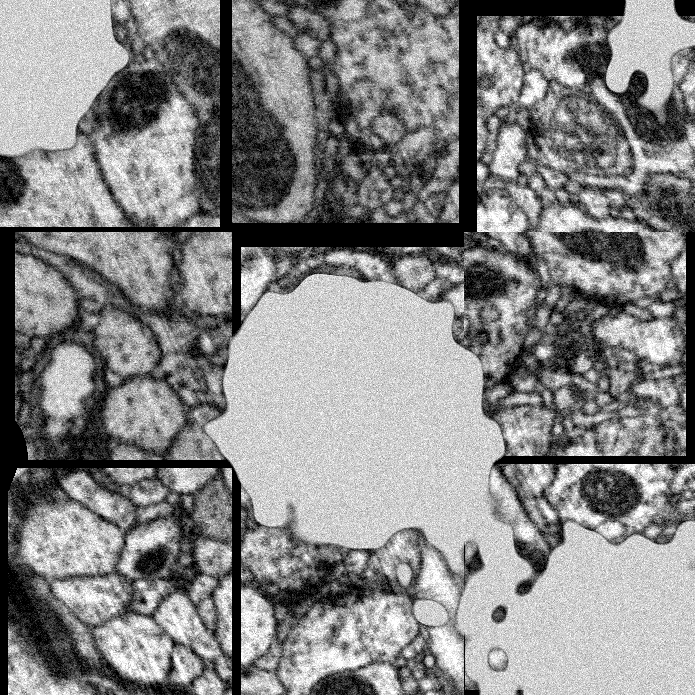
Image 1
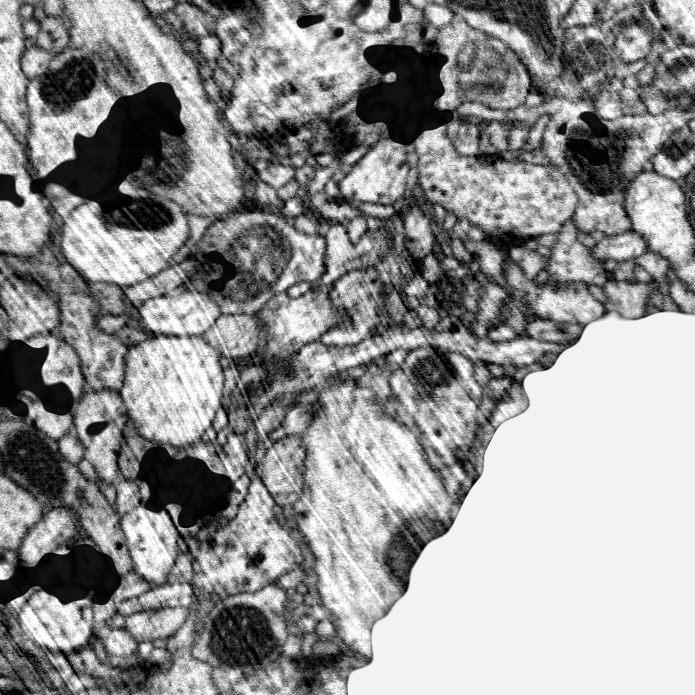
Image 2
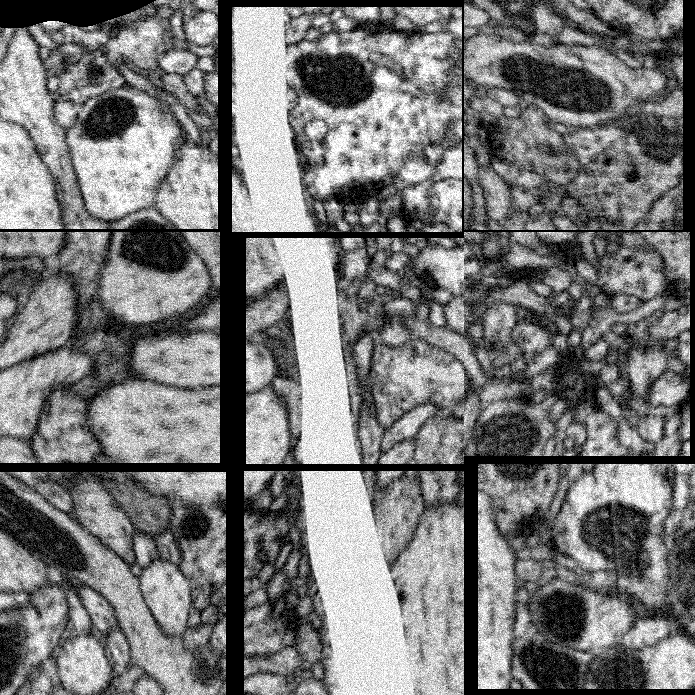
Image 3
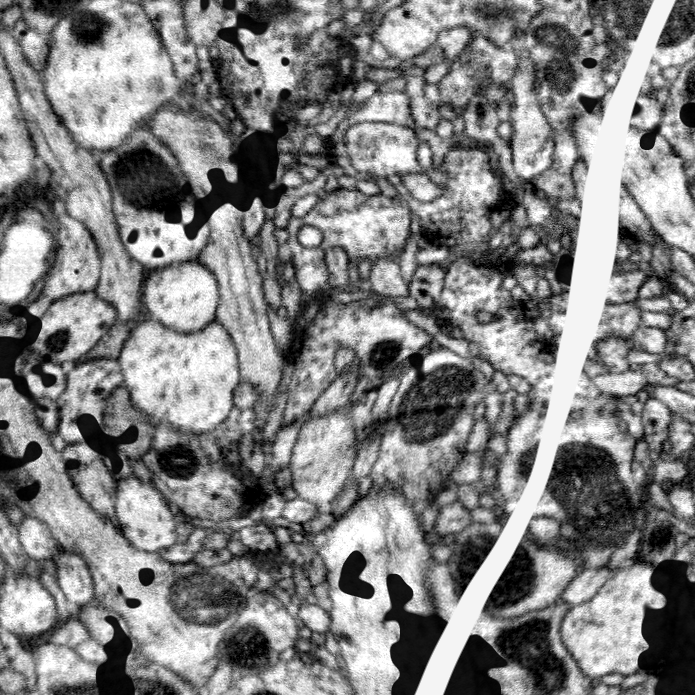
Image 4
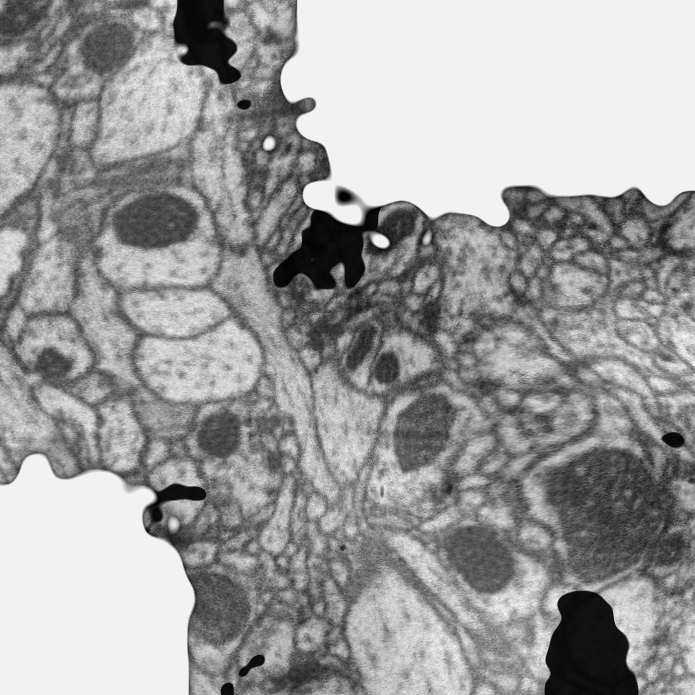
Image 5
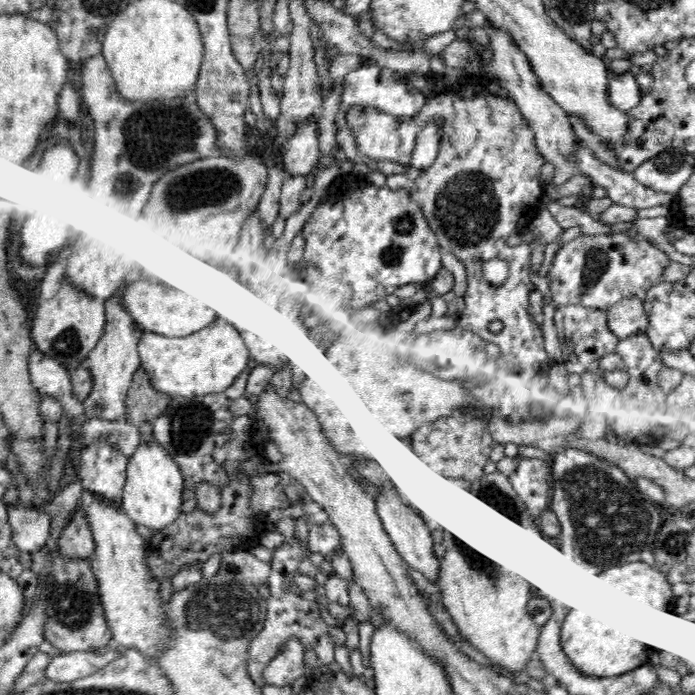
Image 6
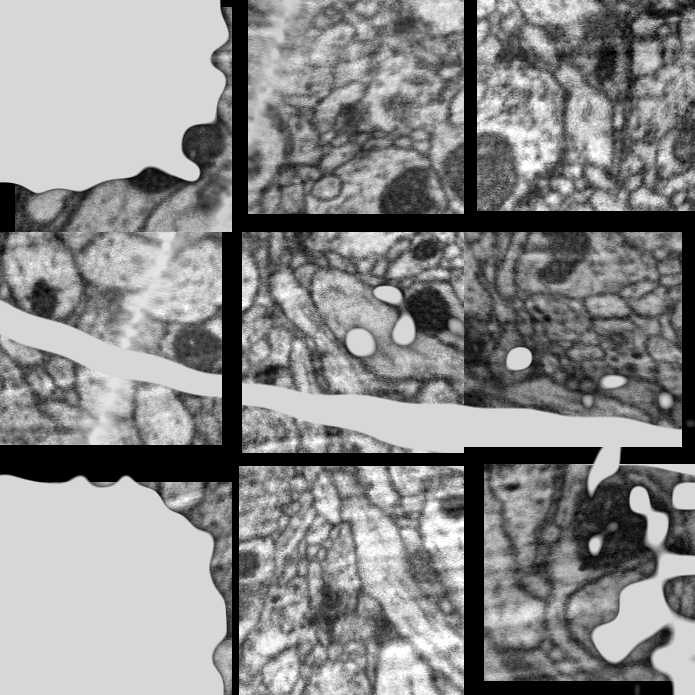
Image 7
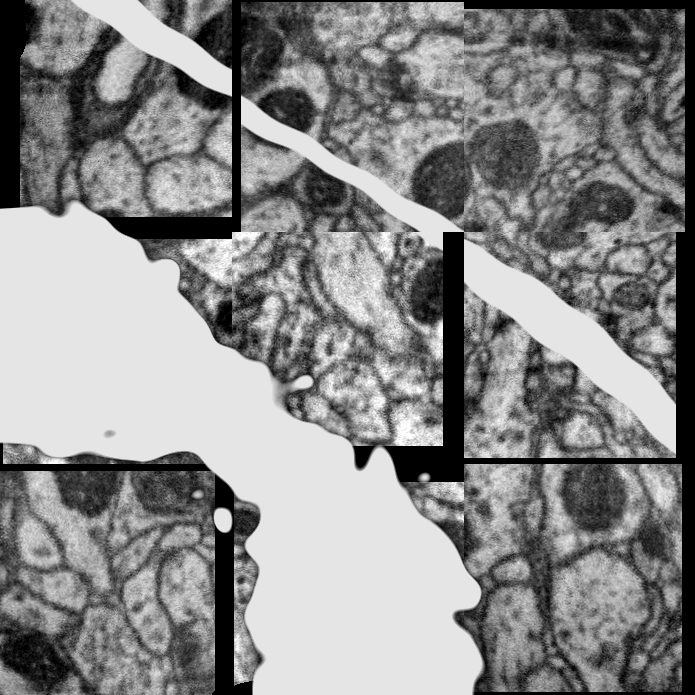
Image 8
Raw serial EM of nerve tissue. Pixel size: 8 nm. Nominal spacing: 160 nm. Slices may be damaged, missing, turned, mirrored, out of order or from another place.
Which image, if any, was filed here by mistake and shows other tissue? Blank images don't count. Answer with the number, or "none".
none

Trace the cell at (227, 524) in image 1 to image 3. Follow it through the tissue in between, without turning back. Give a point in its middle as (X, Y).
(145, 508)

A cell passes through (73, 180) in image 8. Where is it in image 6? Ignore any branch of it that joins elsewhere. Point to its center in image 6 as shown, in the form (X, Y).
(49, 375)

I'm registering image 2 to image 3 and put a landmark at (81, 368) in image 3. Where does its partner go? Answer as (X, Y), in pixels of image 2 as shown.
(97, 319)

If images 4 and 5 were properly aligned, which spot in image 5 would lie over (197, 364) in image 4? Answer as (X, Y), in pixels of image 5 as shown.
(222, 367)

